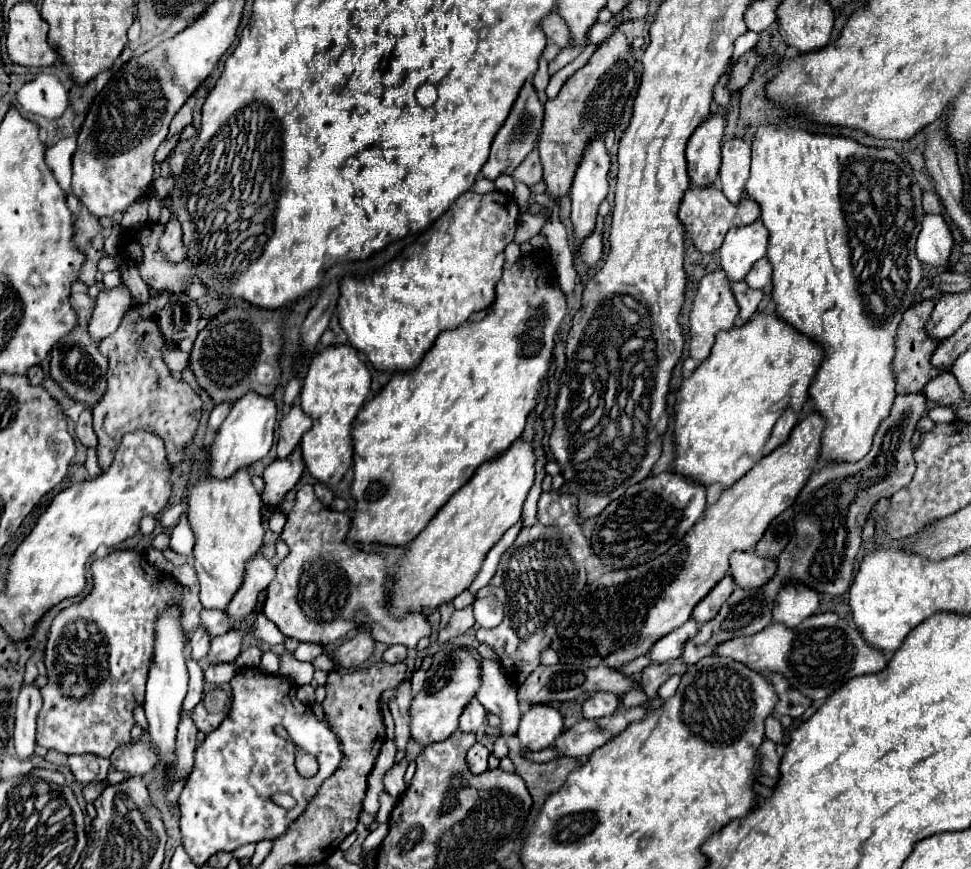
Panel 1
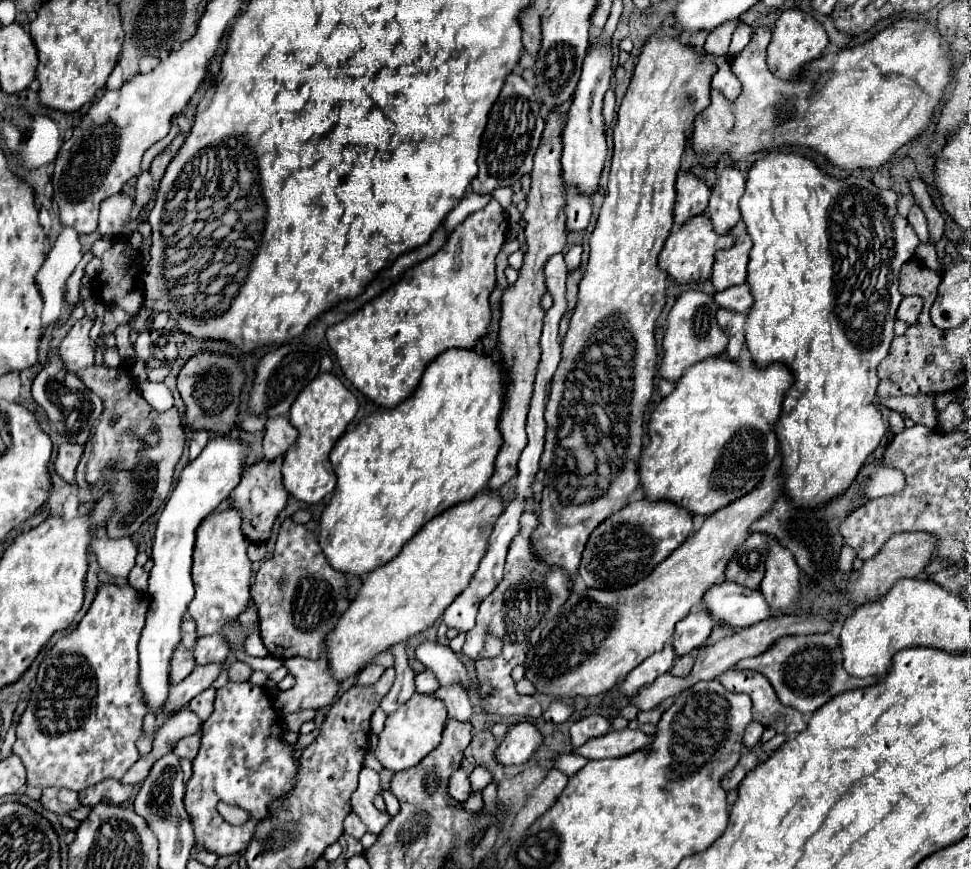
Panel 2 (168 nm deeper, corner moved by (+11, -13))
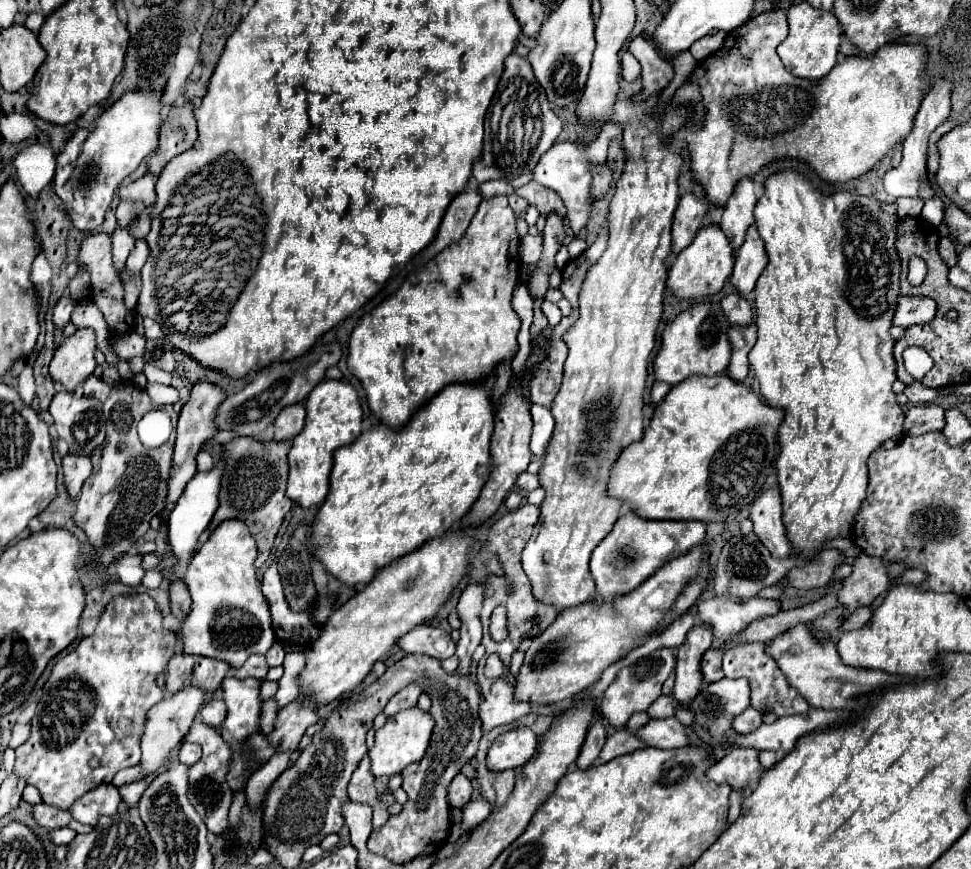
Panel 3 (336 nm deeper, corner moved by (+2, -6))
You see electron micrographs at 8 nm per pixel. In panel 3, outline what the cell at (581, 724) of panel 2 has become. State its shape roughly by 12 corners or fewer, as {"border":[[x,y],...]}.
{"border":[[605,726],[589,728],[577,764],[581,770],[595,764],[603,744]]}

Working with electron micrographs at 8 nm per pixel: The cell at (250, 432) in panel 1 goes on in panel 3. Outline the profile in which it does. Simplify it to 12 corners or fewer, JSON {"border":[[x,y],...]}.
{"border":[[223,460],[195,474],[167,522],[185,574],[191,550],[219,506]]}

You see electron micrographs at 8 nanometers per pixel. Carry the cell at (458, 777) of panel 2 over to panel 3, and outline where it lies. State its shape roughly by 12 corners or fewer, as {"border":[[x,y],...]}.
{"border":[[457,774],[447,790],[451,808],[463,808],[473,794],[471,780]]}

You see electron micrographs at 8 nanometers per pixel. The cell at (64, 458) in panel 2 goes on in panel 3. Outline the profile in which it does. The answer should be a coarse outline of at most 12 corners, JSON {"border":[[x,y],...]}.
{"border":[[67,454],[63,458],[63,484],[77,500],[91,474],[91,460]]}

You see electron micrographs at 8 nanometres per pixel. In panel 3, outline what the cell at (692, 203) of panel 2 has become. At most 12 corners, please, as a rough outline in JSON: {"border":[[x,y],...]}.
{"border":[[685,194],[675,210],[671,256],[687,248],[709,202]]}

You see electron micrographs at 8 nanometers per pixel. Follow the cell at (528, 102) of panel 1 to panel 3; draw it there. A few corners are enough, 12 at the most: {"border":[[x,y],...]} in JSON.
{"border":[[515,52],[485,120],[479,184],[533,170],[561,134]]}

